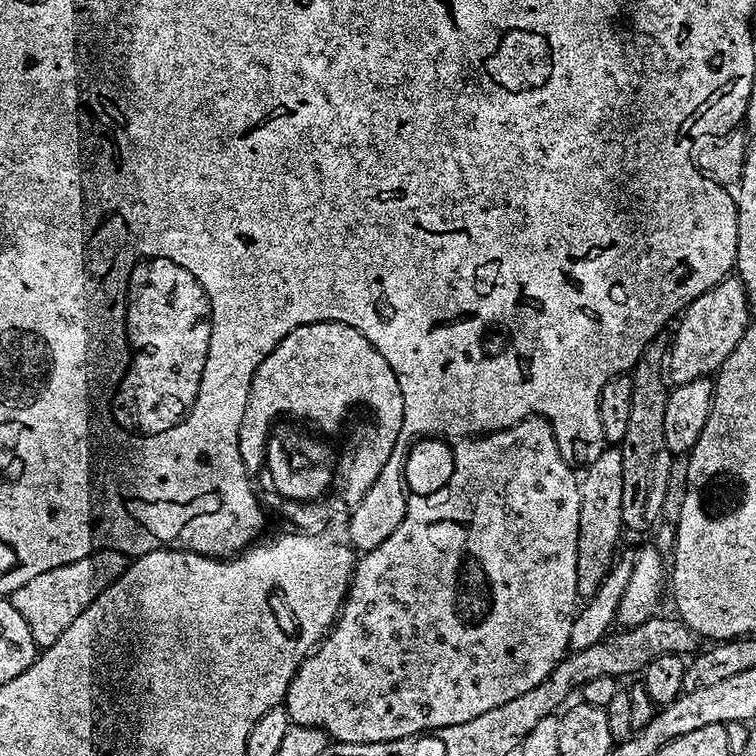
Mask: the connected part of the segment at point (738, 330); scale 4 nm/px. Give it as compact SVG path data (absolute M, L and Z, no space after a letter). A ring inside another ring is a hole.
M729 276L715 284L705 294L683 309L677 323L677 330L672 335L667 353L666 368L669 381L673 385L685 384L694 378L719 371L726 358L738 346L751 317L745 286L739 277Z

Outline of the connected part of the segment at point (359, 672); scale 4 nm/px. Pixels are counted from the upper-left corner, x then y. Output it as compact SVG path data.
M528 416L500 432L489 432L475 438L455 441L453 473L436 493L416 496L404 505L402 522L374 550L363 553L355 561L348 595L340 606L336 623L323 640L300 662L296 677L284 695L283 709L289 721L302 726L320 728L333 741L341 744L386 744L394 739L419 736L429 730L469 722L512 698L533 690L551 674L558 658L569 651L572 617L578 611L576 563L578 562L578 522L580 521L580 480L573 465L567 464L558 450L554 430L541 416Z

